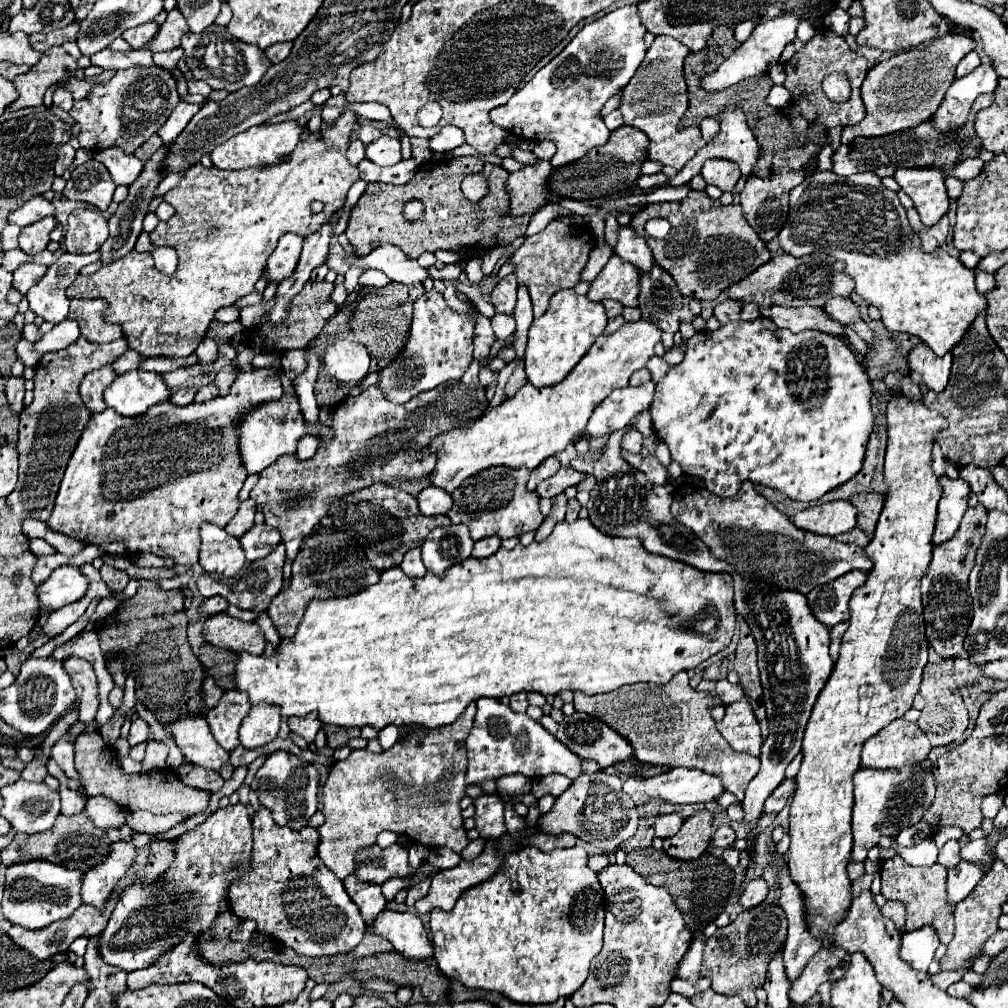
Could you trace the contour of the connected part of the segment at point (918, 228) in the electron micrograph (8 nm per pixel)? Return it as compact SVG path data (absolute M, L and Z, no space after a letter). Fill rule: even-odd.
M910 208L908 220L910 220L910 226L914 228L914 232L920 236L924 252L934 252L940 244L944 244L946 234L948 234L948 218L946 216L942 216L940 222L934 226L924 226L918 218L918 212L914 208Z

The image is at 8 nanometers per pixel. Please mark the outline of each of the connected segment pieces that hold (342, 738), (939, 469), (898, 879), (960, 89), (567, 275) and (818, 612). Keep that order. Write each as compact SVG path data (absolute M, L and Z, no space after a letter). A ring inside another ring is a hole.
M324 726L328 746L330 748L340 748L348 742L348 738L360 736L360 728L334 728L334 726Z
M934 444L932 446L932 470L934 470L934 474L942 476L944 474L944 466L946 466L946 458L942 456L938 444Z
M898 854L890 860L882 862L880 868L882 876L882 894L886 900L900 900L906 904L908 918L906 918L906 930L916 930L926 924L932 924L938 930L940 942L948 944L954 936L954 918L952 918L952 906L946 904L946 868L940 864L932 866L910 866L904 858Z
M980 64L964 78L956 78L938 110L930 116L932 126L938 132L956 132L958 128L962 128L974 100L982 94L992 94L996 90L996 82L998 74L990 64Z
M556 218L552 220L540 234L536 236L528 236L524 242L524 236L516 238L512 244L508 246L498 246L498 248L490 248L482 254L482 270L484 276L488 278L490 272L494 270L496 262L506 254L506 252L514 252L508 262L514 264L514 276L518 280L520 286L528 288L532 306L534 306L534 316L542 316L548 308L548 300L562 288L572 288L578 282L578 276L582 272L582 268L588 262L588 256L594 248L594 240L592 234L586 227L580 228L578 226L567 225L566 218ZM518 248L518 250L516 250Z
M852 570L832 580L830 584L818 586L818 590L822 592L810 592L806 598L814 618L826 624L828 628L832 628L838 622L846 622L850 616L848 600L852 592L864 584L864 580L866 580L866 574L862 570Z

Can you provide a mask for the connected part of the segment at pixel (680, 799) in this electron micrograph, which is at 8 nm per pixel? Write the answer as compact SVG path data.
M672 768L670 772L656 774L652 778L628 778L622 790L634 800L636 806L646 804L650 800L664 800L670 804L696 804L696 802L716 800L724 792L722 782L716 776L706 774L702 770L688 770L688 768Z

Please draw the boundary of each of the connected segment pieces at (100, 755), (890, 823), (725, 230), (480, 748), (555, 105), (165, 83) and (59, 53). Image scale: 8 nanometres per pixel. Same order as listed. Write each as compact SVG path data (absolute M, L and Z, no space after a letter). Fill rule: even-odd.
M96 730L82 732L76 738L74 746L76 746L76 756L74 756L76 770L82 778L82 784L84 784L88 796L110 798L114 804L118 804L126 810L150 810L156 814L184 812L186 818L190 818L198 812L206 812L206 808L208 808L210 794L186 786L174 770L160 770L152 776L144 776L144 774L128 776L128 774L124 774L116 762L114 750L102 740L100 732L96 732Z
M930 760L908 764L902 770L870 770L860 768L854 774L854 814L852 814L852 862L864 862L866 852L878 844L882 834L896 836L900 828L916 824L934 798L934 776L930 776ZM898 800L898 804L896 804ZM898 806L898 810L896 810Z
M692 190L680 202L650 204L646 210L632 216L630 228L648 242L654 260L674 276L680 292L698 300L714 300L722 290L770 260L766 244L746 222L740 204L722 204L720 200L708 198L706 192ZM650 218L666 218L672 224L672 230L664 240L644 236L644 226Z
M480 698L476 702L474 726L466 738L468 748L468 772L466 784L480 786L484 780L500 778L506 774L524 774L528 778L538 778L546 774L564 774L570 780L582 774L580 758L560 744L540 722L532 720L526 714L514 712L510 706L494 698Z
M634 4L620 6L588 22L556 58L540 68L536 76L510 98L508 104L494 108L490 120L524 140L552 140L558 148L554 158L566 160L566 164L582 158L588 150L608 140L610 130L600 112L606 100L618 88L626 86L642 64L646 54L644 34L646 28L640 24Z
M132 66L118 70L108 82L94 84L88 96L72 106L70 116L80 126L78 142L82 148L98 152L118 146L126 154L132 154L168 120L178 102L180 94L176 90L176 80L168 70L158 66Z
M62 46L46 50L42 60L34 68L30 68L28 74L20 74L14 78L18 98L6 110L14 112L28 106L40 106L46 88L56 82L72 78L76 68L78 68L76 60L68 52L64 52Z

